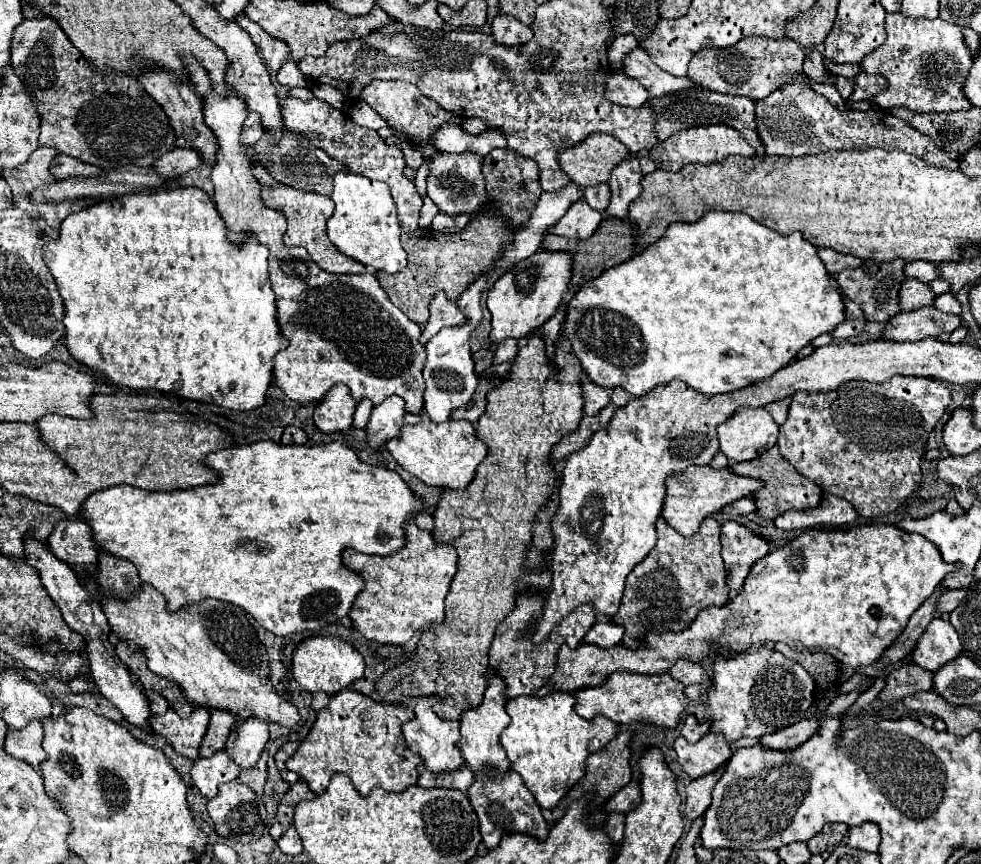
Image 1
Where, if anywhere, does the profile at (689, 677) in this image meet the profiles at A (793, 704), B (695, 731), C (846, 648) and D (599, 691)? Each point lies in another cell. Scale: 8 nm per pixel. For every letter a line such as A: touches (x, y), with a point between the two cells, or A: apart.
A: touches (711, 684)
B: apart
C: touches (680, 658)
D: touches (676, 679)

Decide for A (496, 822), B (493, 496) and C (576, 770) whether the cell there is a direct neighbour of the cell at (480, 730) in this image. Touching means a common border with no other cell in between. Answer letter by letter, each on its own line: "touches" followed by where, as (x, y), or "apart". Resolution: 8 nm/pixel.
A: touches (493, 769)
B: touches (482, 698)
C: touches (503, 731)

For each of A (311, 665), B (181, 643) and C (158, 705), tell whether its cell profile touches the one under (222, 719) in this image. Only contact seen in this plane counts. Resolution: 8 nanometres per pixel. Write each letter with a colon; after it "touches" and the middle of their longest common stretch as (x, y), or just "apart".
A: apart
B: touches (225, 712)
C: apart

